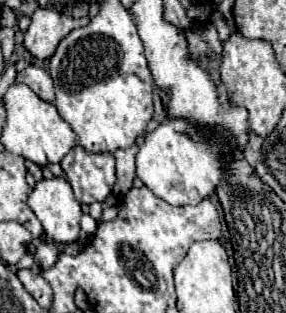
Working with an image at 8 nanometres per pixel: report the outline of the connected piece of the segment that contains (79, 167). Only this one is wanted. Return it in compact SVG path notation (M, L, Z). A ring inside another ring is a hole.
M75 145L61 161L61 167L67 173L79 203L103 201L113 189L115 159L111 153L85 153Z

